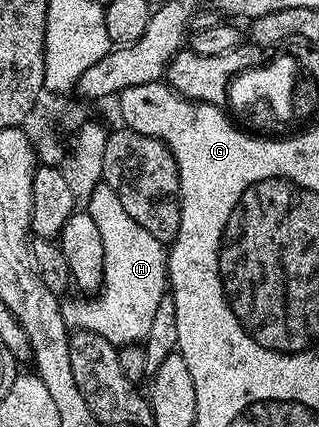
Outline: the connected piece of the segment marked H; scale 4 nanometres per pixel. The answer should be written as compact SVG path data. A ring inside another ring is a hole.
M96 183L91 196L85 201L85 211L93 218L93 222L97 222L97 230L105 246L103 286L94 298L79 298L83 300L66 305L65 319L68 325L85 332L101 334L101 338L116 346L146 341L146 336L159 316L159 307L163 300L165 304L169 292L168 249L164 241L153 238L149 230L137 226L137 222L125 214L121 198L113 194L108 184Z

